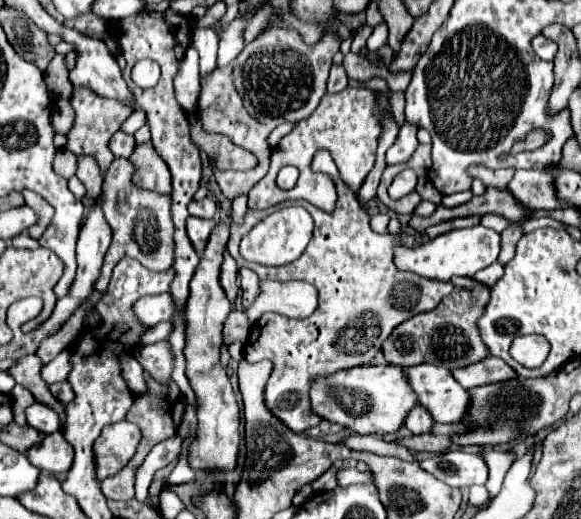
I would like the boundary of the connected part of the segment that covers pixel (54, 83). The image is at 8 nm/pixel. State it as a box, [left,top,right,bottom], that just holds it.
[45,54,71,100]

